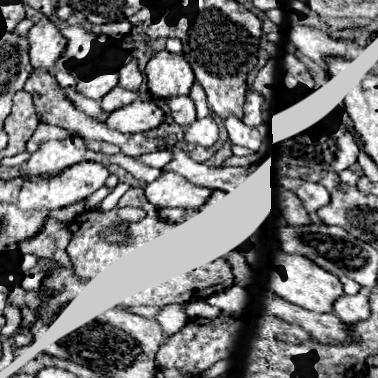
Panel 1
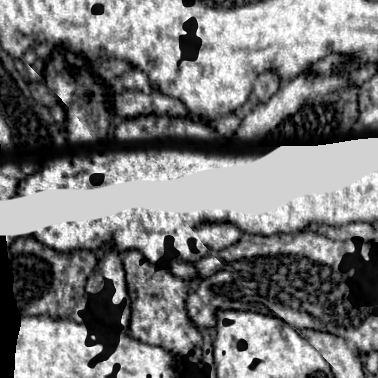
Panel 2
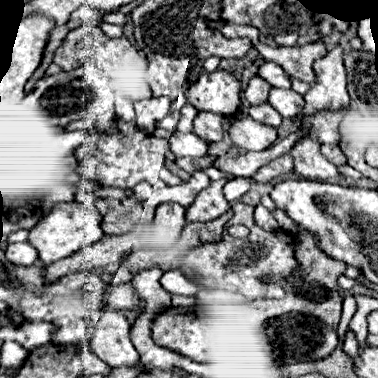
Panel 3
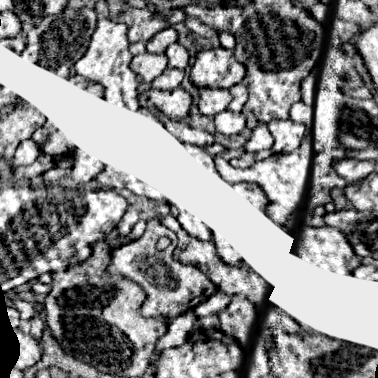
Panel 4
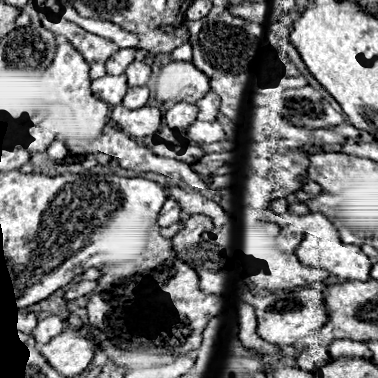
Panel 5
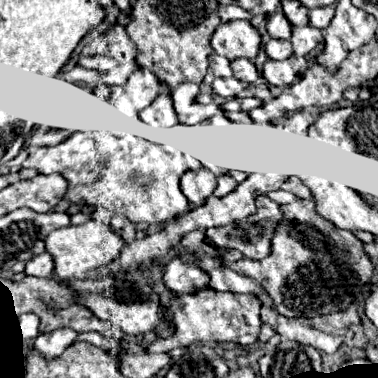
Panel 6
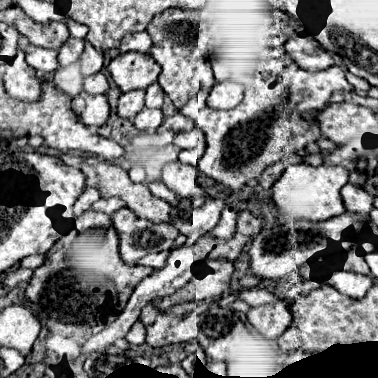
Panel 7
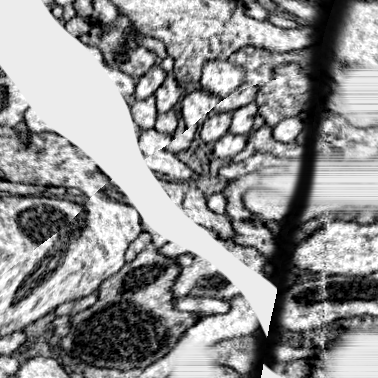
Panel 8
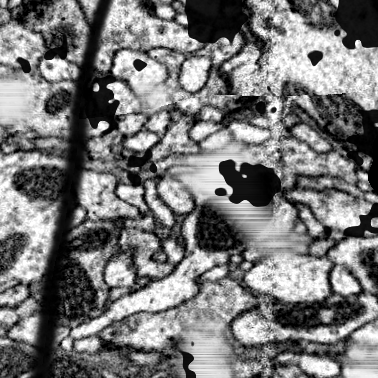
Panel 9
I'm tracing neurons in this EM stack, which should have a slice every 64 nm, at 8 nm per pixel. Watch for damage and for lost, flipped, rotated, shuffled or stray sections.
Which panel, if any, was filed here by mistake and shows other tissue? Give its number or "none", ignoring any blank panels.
2

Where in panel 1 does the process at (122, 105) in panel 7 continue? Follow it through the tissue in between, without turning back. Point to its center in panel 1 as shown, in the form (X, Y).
(183, 109)

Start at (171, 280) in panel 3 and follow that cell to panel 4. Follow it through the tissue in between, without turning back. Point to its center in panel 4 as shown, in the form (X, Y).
(216, 304)

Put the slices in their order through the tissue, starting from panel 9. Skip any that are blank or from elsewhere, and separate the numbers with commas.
9, 8, 7, 6, 5, 4, 3, 1

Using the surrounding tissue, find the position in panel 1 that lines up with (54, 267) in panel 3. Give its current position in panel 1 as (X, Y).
(313, 316)

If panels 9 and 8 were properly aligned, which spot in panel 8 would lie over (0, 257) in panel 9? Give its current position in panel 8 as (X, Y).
(21, 292)

